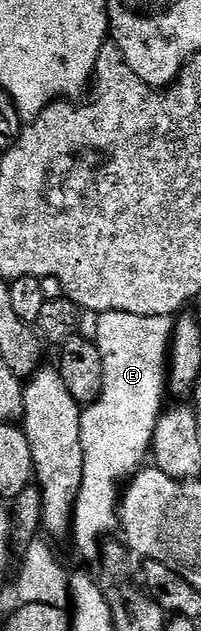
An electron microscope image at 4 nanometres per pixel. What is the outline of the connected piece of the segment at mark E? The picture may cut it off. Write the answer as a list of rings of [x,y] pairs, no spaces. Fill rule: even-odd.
[[[83,311],[81,335],[95,341],[104,362],[105,385],[101,396],[94,404],[83,409],[81,418],[81,445],[84,446],[84,478],[80,494],[74,504],[74,518],[71,524],[71,537],[79,554],[86,560],[97,561],[101,557],[102,539],[109,537],[114,528],[119,527],[121,489],[118,479],[133,477],[145,463],[153,447],[155,428],[164,411],[164,396],[168,394],[169,350],[172,346],[176,325],[171,316],[136,315],[124,311],[101,313]]]

